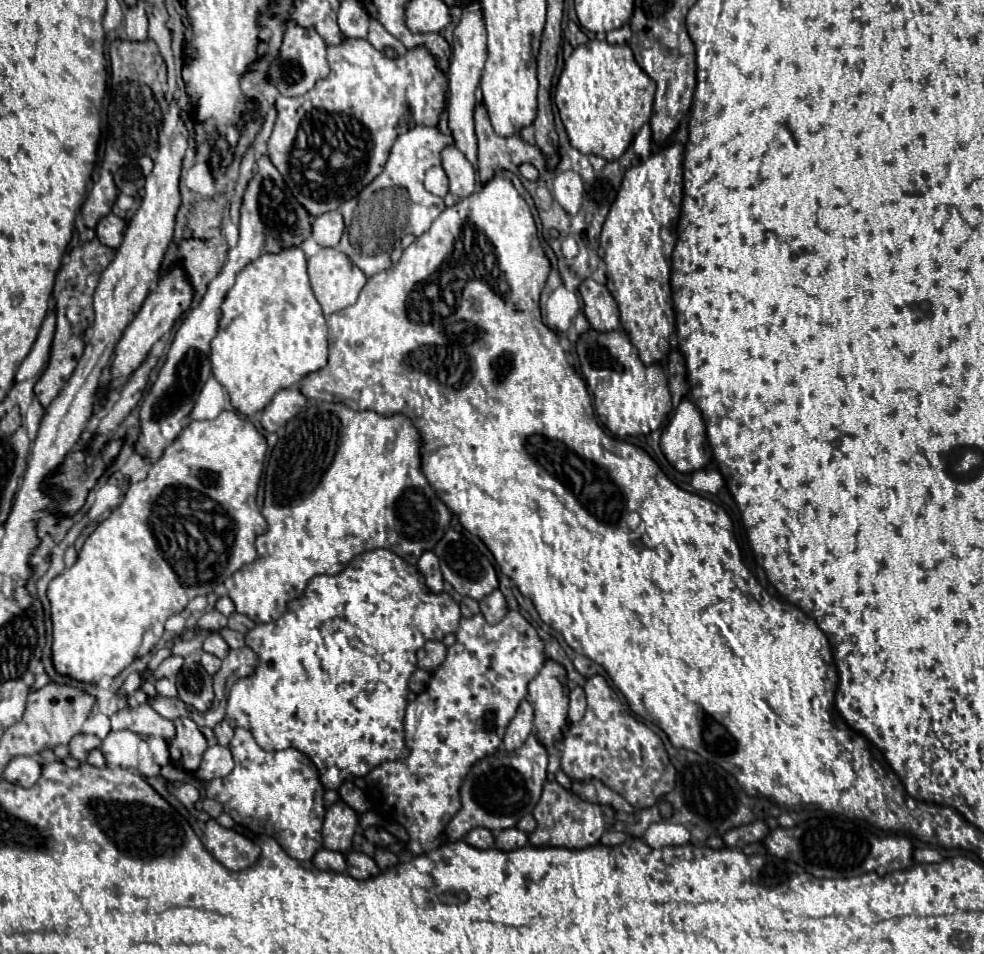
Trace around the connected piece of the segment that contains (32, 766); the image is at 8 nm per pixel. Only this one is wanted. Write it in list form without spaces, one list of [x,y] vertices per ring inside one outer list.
[[[15,757],[3,769],[1,779],[21,785],[21,787],[33,787],[39,775],[41,775],[41,767],[33,757]]]

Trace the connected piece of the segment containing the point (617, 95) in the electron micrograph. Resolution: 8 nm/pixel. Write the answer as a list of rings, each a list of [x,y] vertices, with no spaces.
[[[593,39],[585,45],[575,47],[571,57],[565,61],[565,67],[555,87],[555,103],[571,145],[583,155],[599,155],[607,161],[619,159],[631,145],[639,129],[649,121],[653,109],[653,95],[655,95],[655,81],[637,65],[631,47],[613,45],[603,39]]]

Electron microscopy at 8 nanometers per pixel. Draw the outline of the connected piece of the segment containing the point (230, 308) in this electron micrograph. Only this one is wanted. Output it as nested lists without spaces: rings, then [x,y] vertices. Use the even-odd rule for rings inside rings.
[[[287,247],[287,249],[281,249],[279,253],[263,253],[259,259],[251,261],[249,265],[245,265],[239,273],[237,273],[237,279],[235,279],[235,285],[227,291],[225,295],[225,301],[221,305],[221,319],[219,319],[219,329],[217,329],[217,335],[215,339],[211,341],[211,367],[213,367],[213,375],[217,377],[217,381],[229,391],[229,397],[231,397],[231,405],[251,417],[255,415],[257,411],[261,411],[271,399],[273,395],[279,391],[279,389],[285,389],[285,387],[291,387],[291,385],[297,385],[299,379],[311,371],[317,371],[321,367],[327,365],[327,325],[325,325],[325,317],[323,317],[323,311],[321,311],[321,305],[317,303],[313,291],[311,291],[311,285],[309,285],[309,277],[307,277],[307,259],[305,259],[305,253],[301,247]]]

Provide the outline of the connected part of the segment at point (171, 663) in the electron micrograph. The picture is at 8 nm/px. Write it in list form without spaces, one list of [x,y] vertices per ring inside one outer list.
[[[171,655],[167,661],[163,661],[163,663],[155,669],[155,677],[153,677],[153,681],[161,679],[161,677],[173,677],[173,675],[177,675],[179,669],[181,669],[181,665],[183,665],[183,657],[179,657],[179,655]]]

